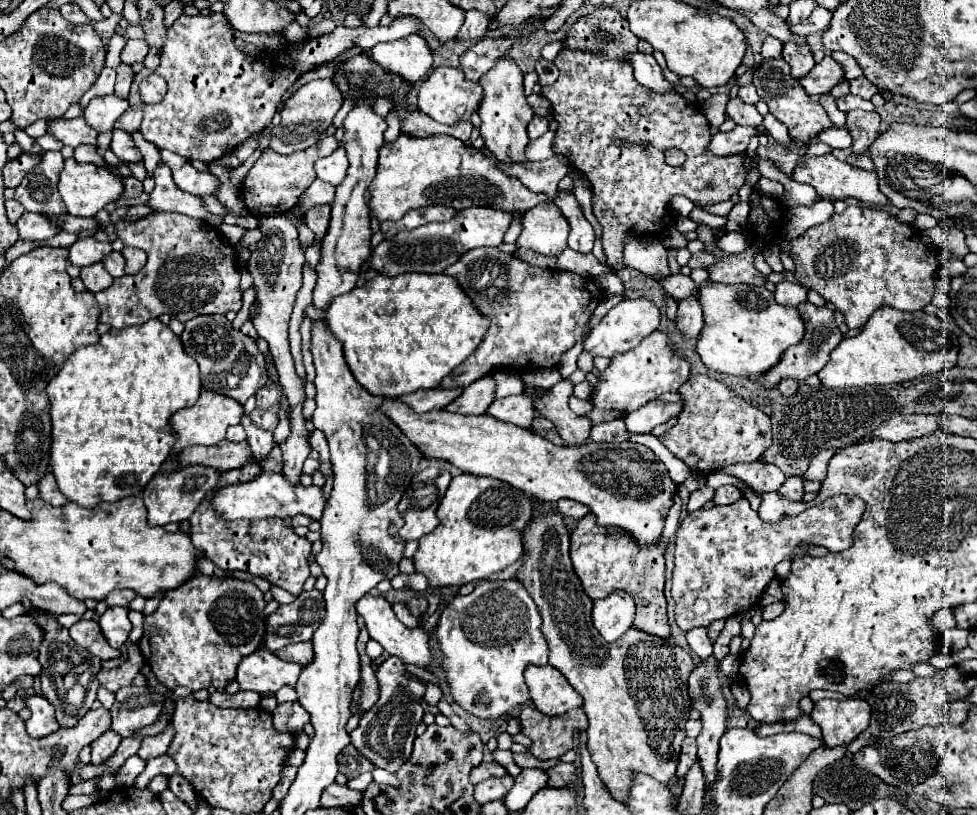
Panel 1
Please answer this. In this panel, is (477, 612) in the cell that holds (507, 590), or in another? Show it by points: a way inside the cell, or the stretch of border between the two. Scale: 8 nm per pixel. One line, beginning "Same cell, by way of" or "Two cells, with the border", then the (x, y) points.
Same cell, by way of (494, 605)

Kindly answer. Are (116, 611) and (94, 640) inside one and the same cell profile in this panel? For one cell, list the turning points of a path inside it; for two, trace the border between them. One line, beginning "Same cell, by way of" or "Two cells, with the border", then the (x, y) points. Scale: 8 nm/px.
Two cells, with the border (98, 622), (110, 647), (123, 650)

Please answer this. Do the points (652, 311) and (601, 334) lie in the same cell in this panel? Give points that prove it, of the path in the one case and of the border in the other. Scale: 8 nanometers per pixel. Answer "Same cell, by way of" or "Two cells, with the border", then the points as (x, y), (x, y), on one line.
Same cell, by way of (627, 323)

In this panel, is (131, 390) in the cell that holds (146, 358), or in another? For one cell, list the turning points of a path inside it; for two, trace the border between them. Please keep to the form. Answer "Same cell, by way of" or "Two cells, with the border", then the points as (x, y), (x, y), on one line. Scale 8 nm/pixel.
Same cell, by way of (141, 373)

